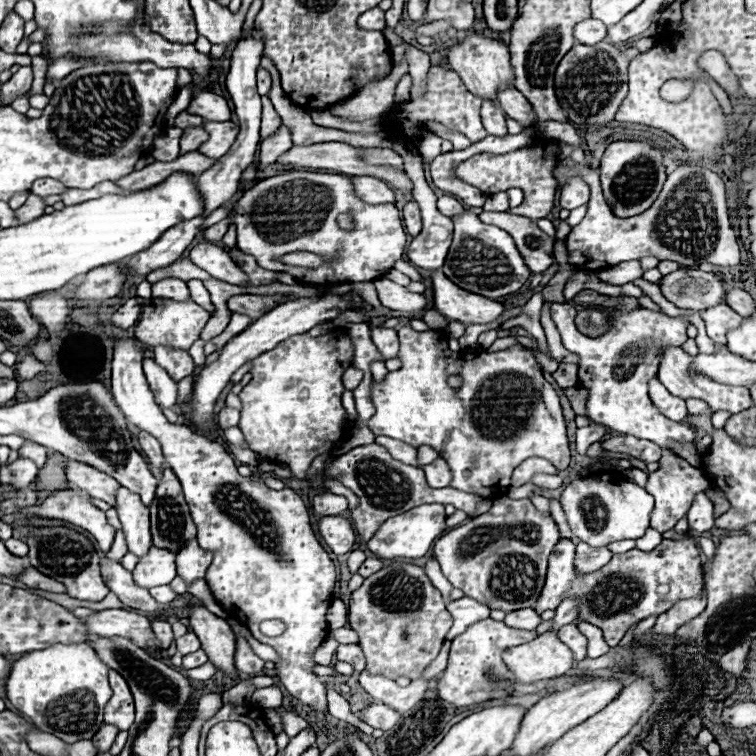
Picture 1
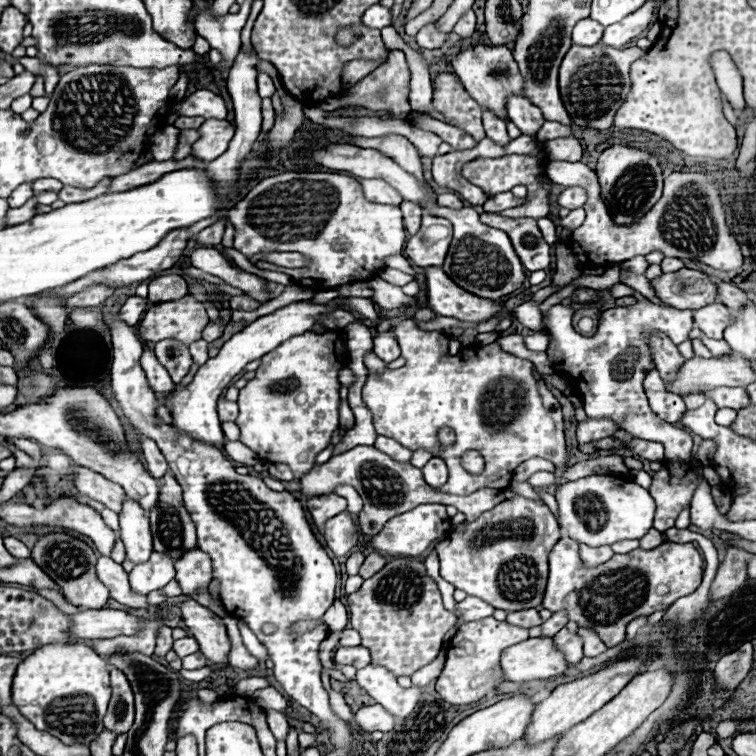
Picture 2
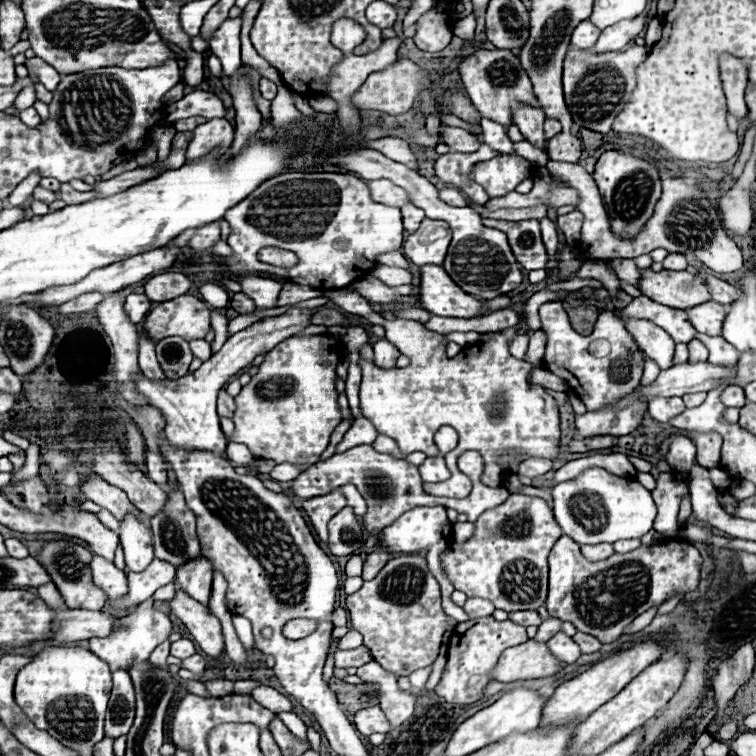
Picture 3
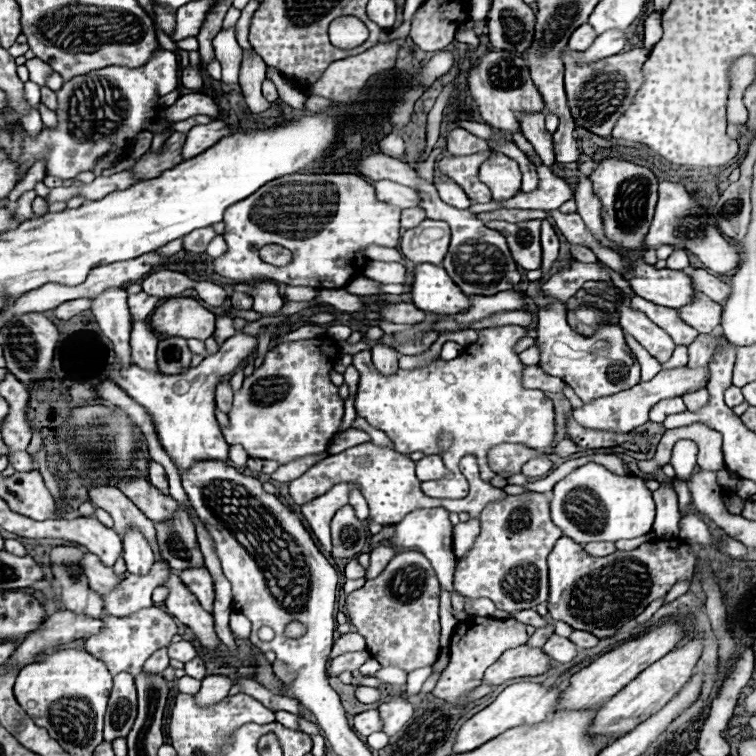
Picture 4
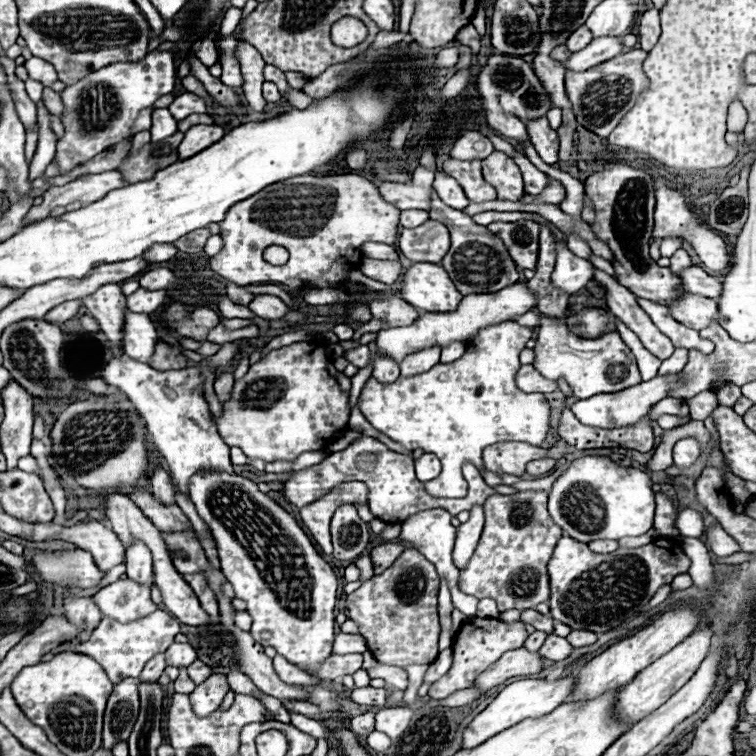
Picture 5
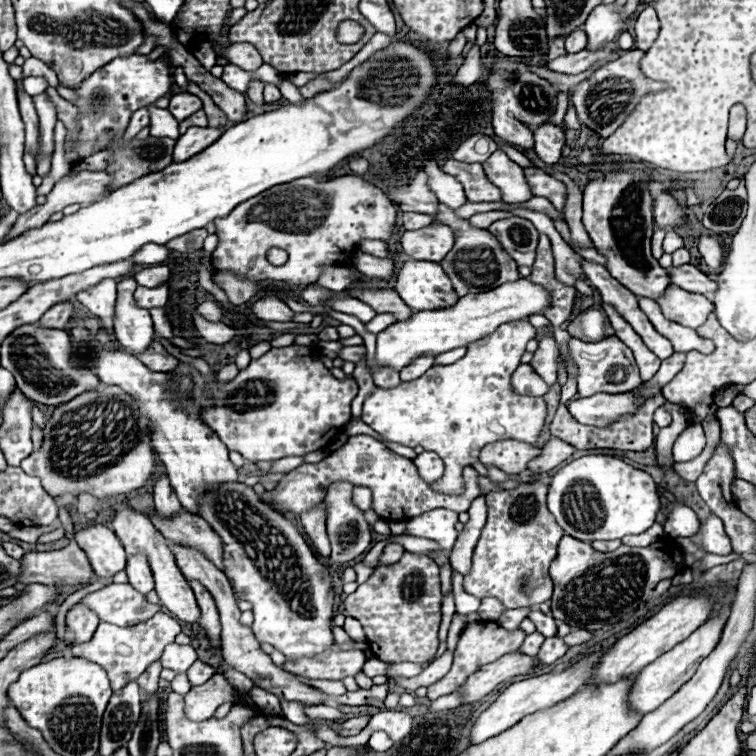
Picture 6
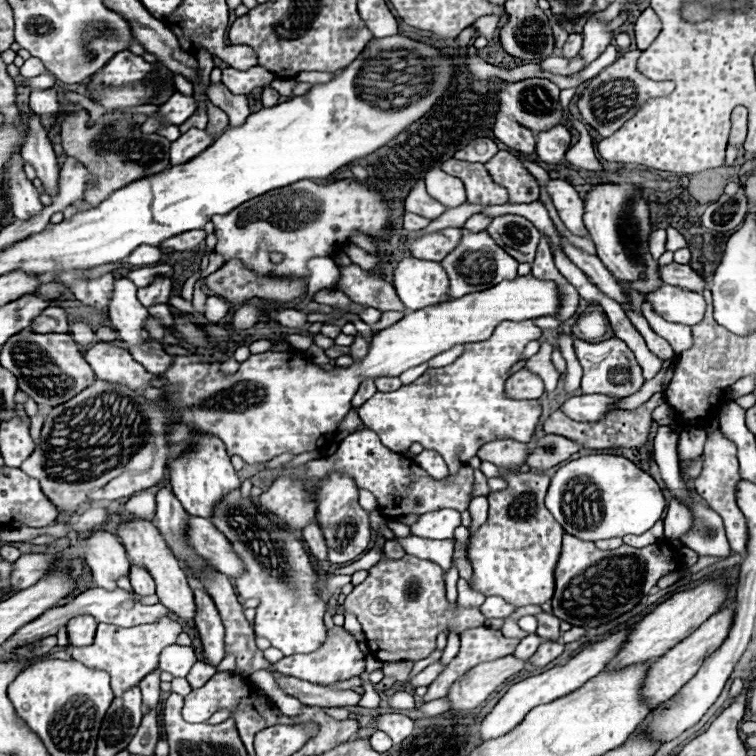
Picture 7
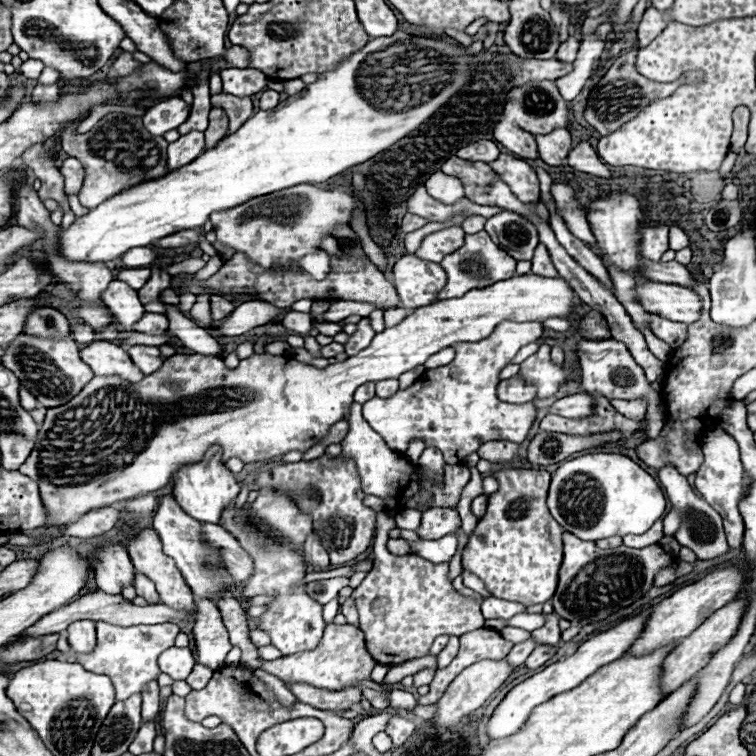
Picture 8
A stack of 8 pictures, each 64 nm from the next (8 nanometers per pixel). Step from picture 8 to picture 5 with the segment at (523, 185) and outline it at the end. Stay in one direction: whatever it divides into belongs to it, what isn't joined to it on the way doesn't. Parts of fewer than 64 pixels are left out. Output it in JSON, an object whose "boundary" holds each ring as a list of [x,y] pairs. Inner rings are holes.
{"boundary":[[[494,150],[494,154],[482,160],[482,174],[484,180],[496,188],[498,200],[520,198],[520,170],[504,152]]]}

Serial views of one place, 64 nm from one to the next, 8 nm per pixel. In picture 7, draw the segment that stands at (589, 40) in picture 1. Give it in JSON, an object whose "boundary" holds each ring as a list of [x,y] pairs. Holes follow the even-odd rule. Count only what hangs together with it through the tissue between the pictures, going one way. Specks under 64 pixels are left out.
{"boundary":[[[570,34],[566,44],[564,44],[564,48],[562,48],[562,56],[574,58],[582,50],[582,40],[584,40],[582,34]]]}

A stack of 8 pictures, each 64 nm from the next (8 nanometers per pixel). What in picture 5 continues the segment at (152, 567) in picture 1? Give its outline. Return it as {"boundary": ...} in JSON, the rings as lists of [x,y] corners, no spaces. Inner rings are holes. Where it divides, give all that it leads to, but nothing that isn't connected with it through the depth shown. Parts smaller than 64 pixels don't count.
{"boundary":[[[130,578],[118,580],[114,584],[104,586],[94,594],[94,602],[102,610],[104,616],[110,616],[118,622],[130,622],[138,620],[150,612],[154,612],[158,606],[150,600],[150,586],[138,584]]]}

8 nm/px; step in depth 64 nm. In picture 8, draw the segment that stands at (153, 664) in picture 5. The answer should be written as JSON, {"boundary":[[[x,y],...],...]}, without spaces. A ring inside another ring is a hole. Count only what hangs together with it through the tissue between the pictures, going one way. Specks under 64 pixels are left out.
{"boundary":[[[150,680],[142,690],[142,720],[154,720],[160,712],[160,696],[158,696],[158,682]]]}

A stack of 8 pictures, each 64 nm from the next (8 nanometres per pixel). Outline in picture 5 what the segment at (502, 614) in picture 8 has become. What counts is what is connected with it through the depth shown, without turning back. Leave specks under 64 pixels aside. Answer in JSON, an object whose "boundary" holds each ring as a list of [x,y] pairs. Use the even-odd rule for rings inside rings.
{"boundary":[[[482,598],[480,602],[478,602],[478,612],[476,612],[476,616],[480,616],[480,618],[498,618],[498,608],[496,608],[496,602],[492,600],[492,598]]]}

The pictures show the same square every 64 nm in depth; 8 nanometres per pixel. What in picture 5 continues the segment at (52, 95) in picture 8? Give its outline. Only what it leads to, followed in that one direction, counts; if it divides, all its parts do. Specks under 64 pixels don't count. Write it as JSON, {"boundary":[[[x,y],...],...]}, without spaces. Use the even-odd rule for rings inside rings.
{"boundary":[[[38,102],[38,122],[40,122],[40,140],[38,150],[30,162],[30,176],[28,176],[30,182],[44,176],[44,170],[52,162],[56,152],[56,138],[54,132],[50,130],[50,112],[42,106],[42,102]]]}

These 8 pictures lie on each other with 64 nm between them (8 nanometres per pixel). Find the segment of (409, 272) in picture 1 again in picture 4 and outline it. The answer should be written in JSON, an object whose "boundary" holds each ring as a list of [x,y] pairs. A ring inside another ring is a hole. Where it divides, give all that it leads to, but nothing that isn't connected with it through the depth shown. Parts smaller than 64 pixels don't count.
{"boundary":[[[370,246],[366,250],[366,256],[370,260],[380,260],[380,262],[400,262],[404,264],[402,254],[396,248],[382,248],[382,246]]]}

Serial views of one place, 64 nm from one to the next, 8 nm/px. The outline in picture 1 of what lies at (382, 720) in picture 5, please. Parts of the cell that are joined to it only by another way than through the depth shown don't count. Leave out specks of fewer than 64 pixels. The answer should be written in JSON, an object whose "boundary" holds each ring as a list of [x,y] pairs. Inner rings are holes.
{"boundary":[[[366,670],[360,674],[360,684],[372,698],[386,702],[388,706],[392,706],[394,710],[398,710],[402,714],[424,698],[424,694],[428,690],[428,682],[430,680],[418,678],[418,680],[412,680],[410,686],[402,688],[402,686],[394,684],[390,678],[372,676],[372,674],[366,674]]]}

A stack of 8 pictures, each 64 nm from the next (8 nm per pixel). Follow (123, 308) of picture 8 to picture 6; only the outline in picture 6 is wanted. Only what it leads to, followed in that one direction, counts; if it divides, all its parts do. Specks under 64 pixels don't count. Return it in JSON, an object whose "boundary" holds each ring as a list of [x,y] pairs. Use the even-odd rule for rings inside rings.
{"boundary":[[[124,278],[118,282],[118,300],[114,316],[114,332],[118,342],[126,348],[128,354],[142,354],[154,342],[154,326],[148,310],[134,306],[134,278]]]}

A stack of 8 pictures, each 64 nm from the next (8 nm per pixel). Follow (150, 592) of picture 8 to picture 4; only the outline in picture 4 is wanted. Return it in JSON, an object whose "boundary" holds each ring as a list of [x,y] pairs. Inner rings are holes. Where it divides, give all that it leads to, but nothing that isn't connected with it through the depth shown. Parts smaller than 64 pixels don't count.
{"boundary":[[[130,526],[122,538],[122,544],[124,544],[124,560],[128,566],[128,572],[140,574],[140,576],[148,574],[156,558],[144,534],[138,528],[134,530],[134,526]]]}

